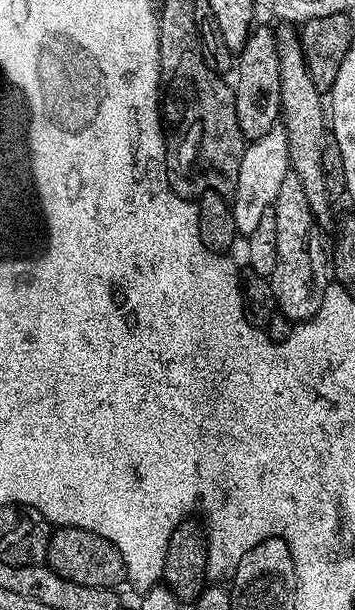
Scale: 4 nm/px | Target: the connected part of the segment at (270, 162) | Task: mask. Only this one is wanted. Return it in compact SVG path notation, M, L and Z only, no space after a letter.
M284 127L272 128L267 134L263 134L263 138L252 141L246 147L243 162L239 162L239 186L235 186L235 194L231 197L238 237L247 238L259 227L263 214L273 207L279 194L279 186L283 186L283 178L290 174Z

